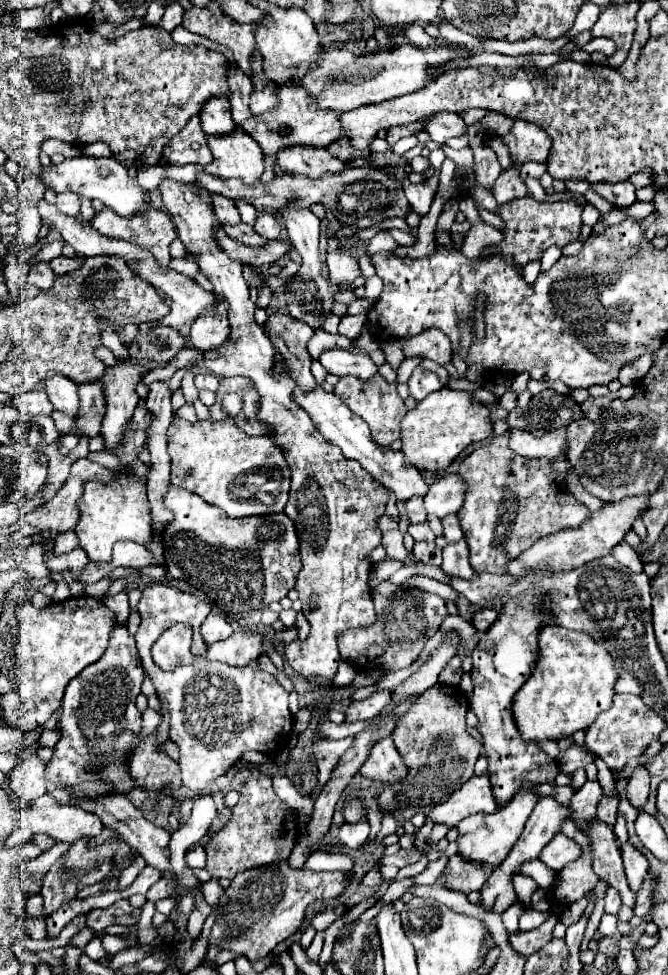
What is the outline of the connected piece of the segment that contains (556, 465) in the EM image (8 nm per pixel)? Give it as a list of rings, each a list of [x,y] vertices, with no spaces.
[[[509,431],[491,437],[465,457],[459,465],[459,475],[467,491],[457,515],[471,549],[471,567],[477,573],[503,573],[503,565],[529,549],[537,539],[563,529],[577,529],[591,515],[565,489],[563,475],[569,467],[565,453],[557,459],[527,459],[513,453],[509,449]]]

